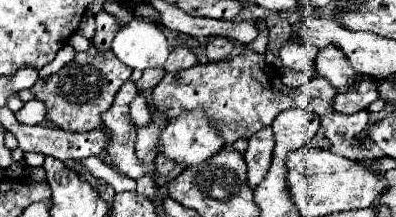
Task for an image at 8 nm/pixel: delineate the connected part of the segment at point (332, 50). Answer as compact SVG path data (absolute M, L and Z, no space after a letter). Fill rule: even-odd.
M328 45L318 51L316 69L318 69L318 75L328 79L338 93L346 93L350 87L356 85L358 73L352 69L346 55L334 45Z

